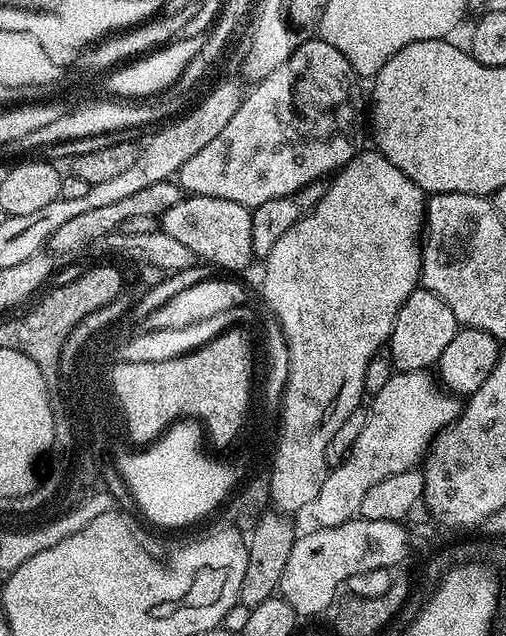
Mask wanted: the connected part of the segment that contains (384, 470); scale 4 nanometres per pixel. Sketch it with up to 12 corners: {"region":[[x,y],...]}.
{"region":[[395,371],[327,471],[317,527],[418,468],[464,407],[429,371]]}

